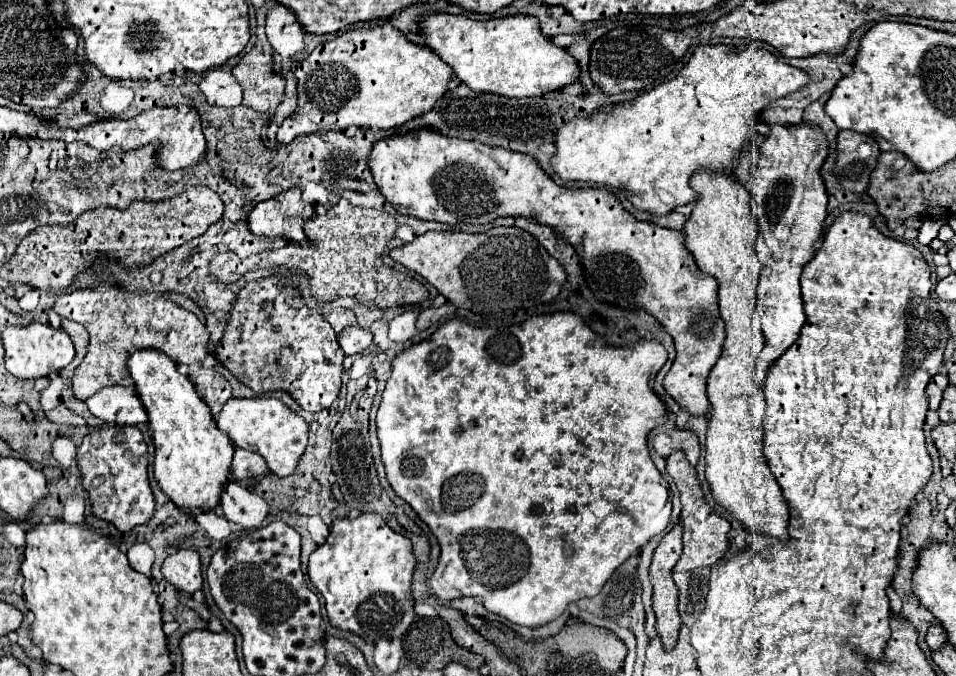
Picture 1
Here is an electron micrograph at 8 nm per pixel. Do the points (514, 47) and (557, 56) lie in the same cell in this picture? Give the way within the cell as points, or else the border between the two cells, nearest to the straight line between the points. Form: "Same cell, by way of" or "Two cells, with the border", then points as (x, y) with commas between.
Same cell, by way of (535, 56)

